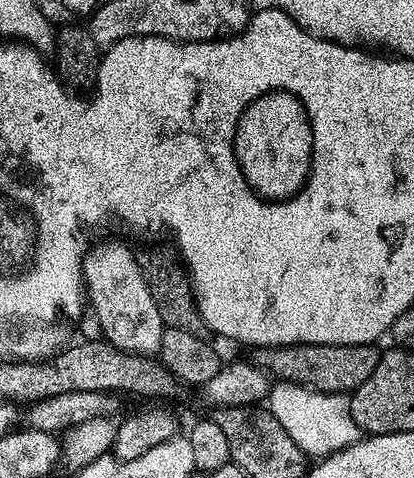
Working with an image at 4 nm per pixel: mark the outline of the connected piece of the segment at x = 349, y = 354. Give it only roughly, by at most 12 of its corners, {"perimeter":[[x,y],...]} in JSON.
{"perimeter":[[303,343],[256,347],[272,380],[311,391],[356,391],[380,348]]}

